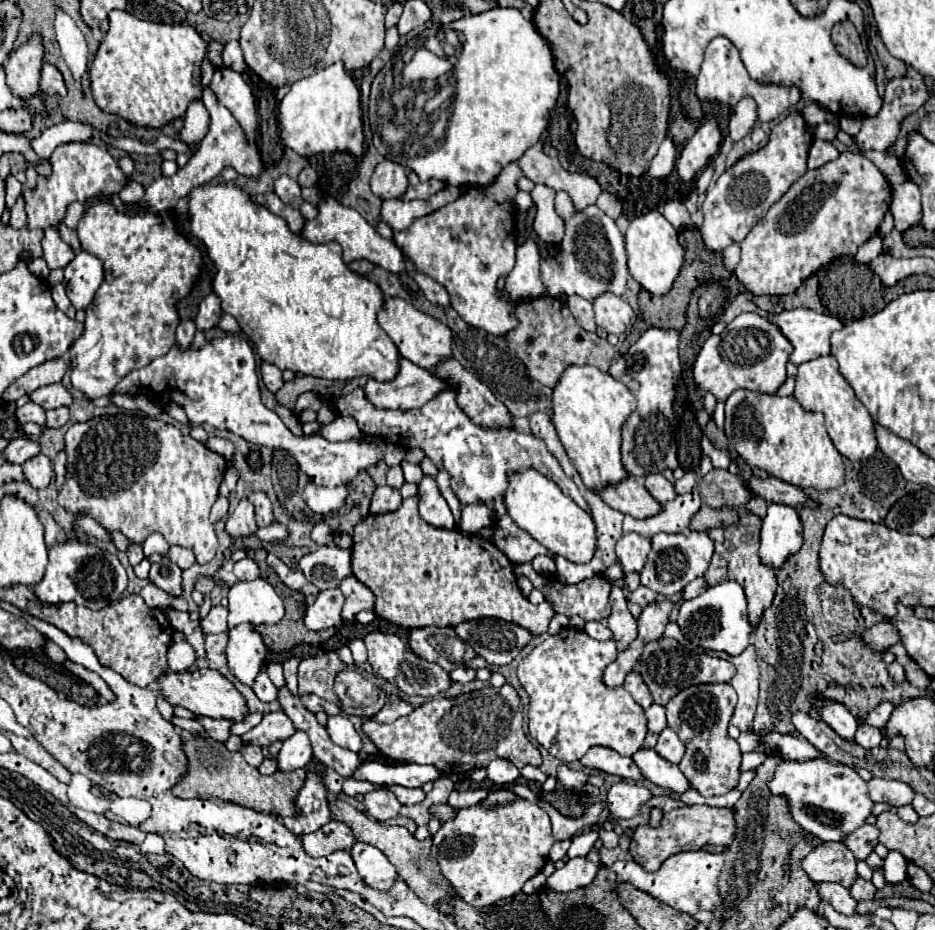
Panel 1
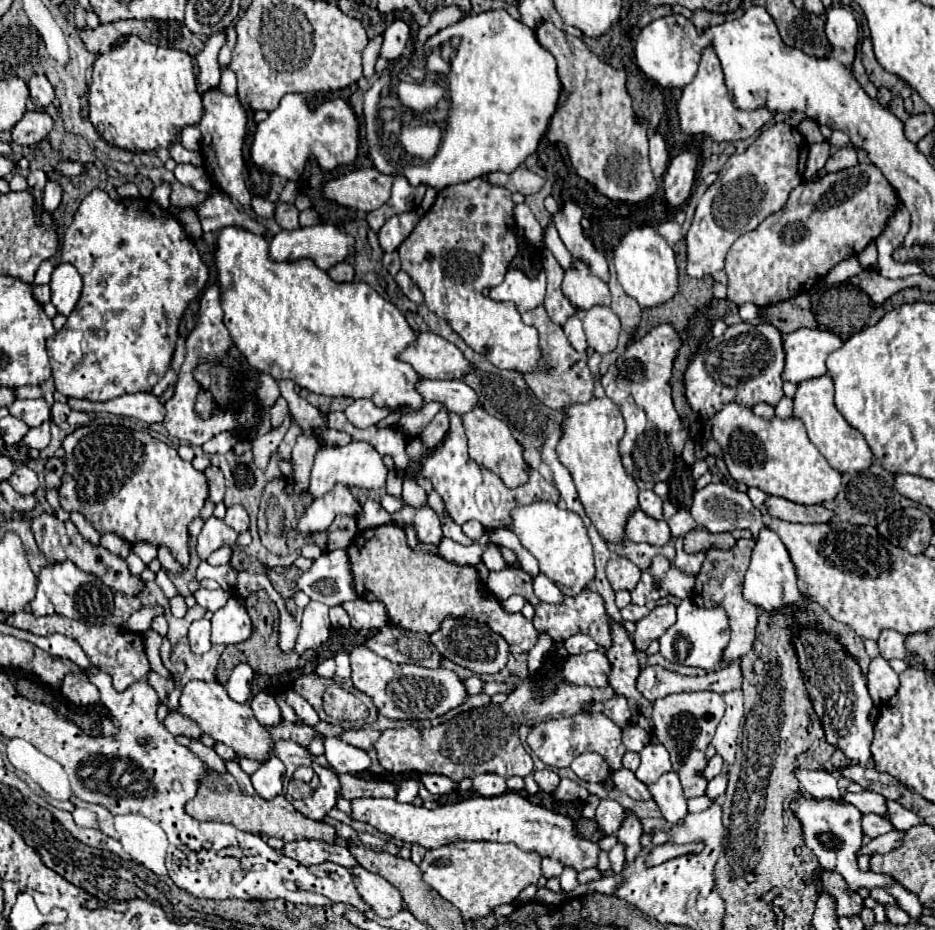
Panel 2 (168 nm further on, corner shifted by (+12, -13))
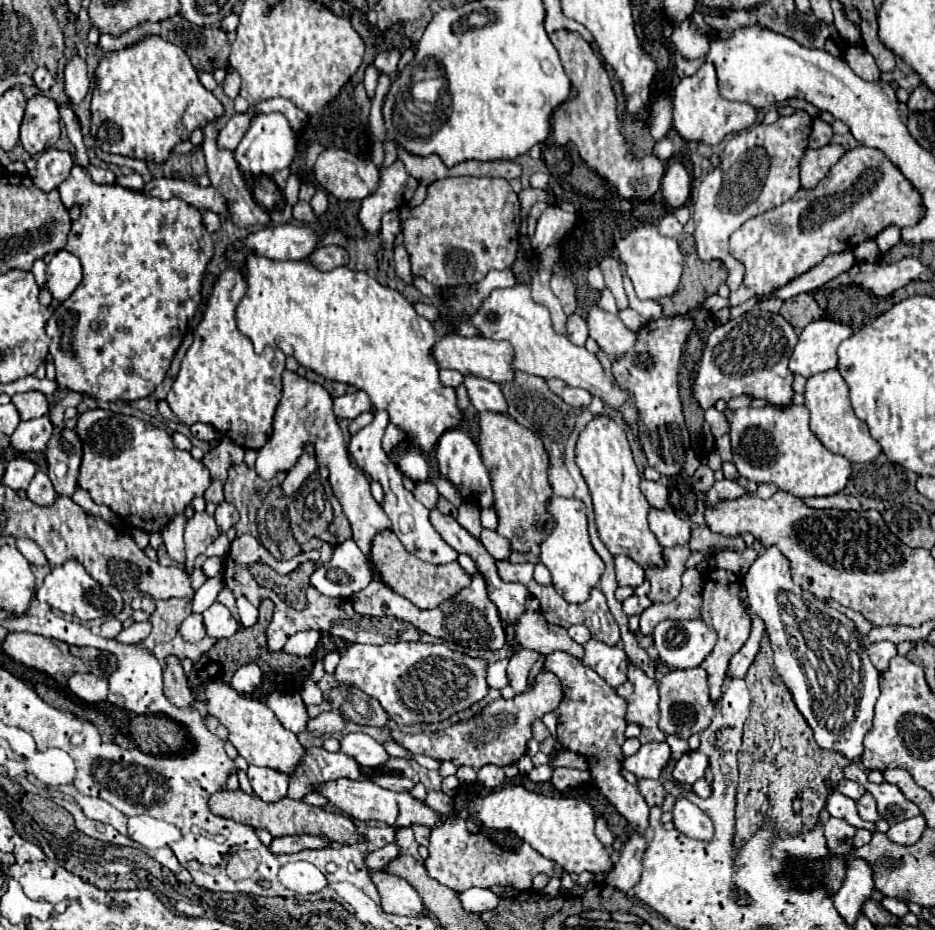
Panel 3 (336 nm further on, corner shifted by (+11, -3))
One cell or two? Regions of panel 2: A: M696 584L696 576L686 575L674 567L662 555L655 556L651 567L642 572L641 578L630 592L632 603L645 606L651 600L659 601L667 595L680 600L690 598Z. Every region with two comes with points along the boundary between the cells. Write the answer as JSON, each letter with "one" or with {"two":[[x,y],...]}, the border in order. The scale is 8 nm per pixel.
{"A":"one"}

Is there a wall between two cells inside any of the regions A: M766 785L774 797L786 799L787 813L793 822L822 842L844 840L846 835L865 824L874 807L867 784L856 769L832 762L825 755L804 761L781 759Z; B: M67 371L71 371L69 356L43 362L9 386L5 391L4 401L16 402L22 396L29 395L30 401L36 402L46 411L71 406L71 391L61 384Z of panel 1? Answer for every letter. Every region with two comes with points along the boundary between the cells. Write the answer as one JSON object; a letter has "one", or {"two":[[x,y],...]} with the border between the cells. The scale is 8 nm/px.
{"A":"one","B":{"two":[[60,383],[42,385],[27,394]]}}

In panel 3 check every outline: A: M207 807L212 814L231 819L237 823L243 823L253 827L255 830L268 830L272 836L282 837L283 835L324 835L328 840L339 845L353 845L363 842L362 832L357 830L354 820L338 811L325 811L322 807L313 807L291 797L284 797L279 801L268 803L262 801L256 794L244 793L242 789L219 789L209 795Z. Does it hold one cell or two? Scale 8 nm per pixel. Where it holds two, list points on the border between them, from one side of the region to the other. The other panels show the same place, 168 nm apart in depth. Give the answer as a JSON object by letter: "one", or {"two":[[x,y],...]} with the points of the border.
{"A":"one"}

